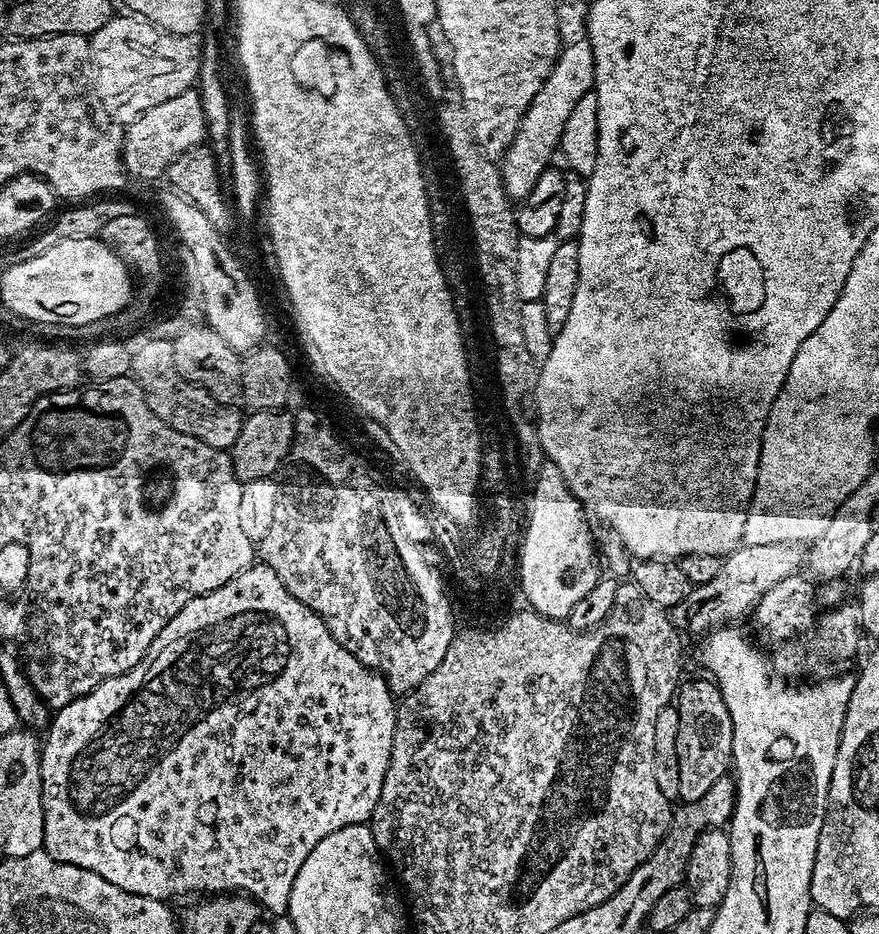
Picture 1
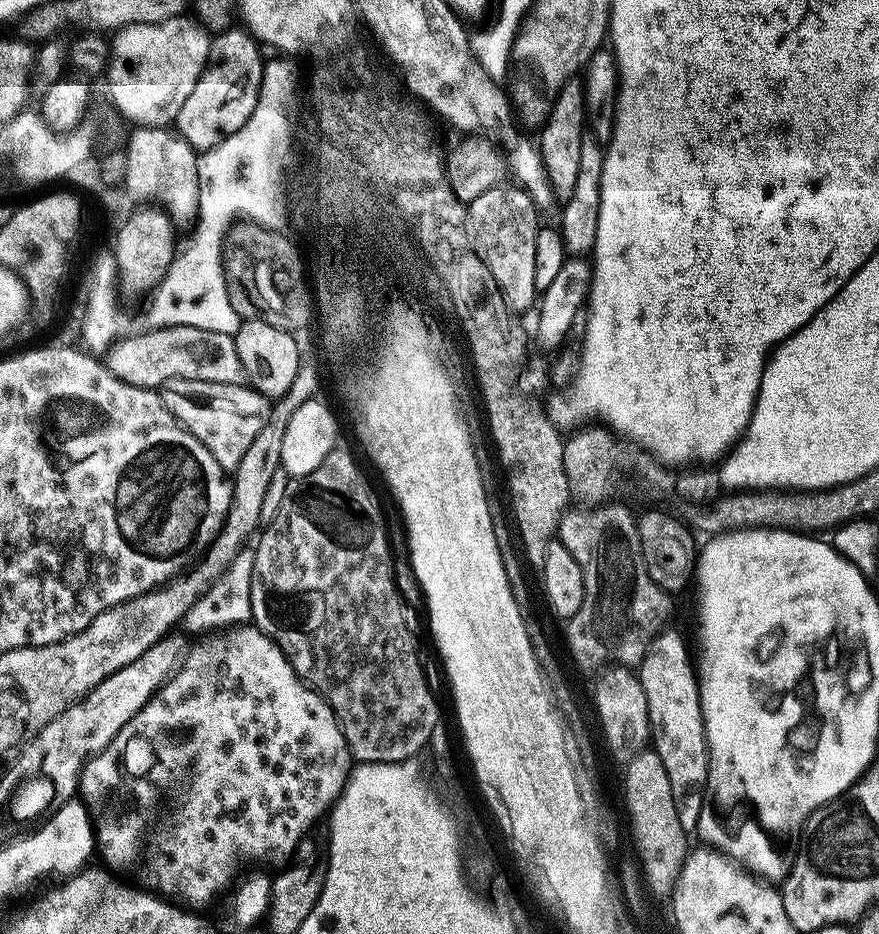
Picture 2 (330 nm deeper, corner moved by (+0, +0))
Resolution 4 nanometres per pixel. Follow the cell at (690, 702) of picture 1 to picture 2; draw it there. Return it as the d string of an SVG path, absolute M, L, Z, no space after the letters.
M665 630L656 637L648 648L644 661L638 665L638 675L642 690L646 690L648 703L648 723L652 726L651 743L666 766L666 778L670 778L670 791L674 794L674 810L678 810L678 822L685 830L692 830L700 823L704 798L708 794L708 739L704 729L704 715L700 705L700 686L694 660L688 657L688 648L684 640L673 630Z

